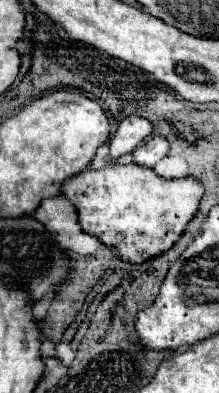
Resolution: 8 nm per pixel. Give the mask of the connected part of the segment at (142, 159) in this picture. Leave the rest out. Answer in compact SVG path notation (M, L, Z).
M154 136L144 146L136 148L132 152L132 158L136 164L152 168L158 160L162 160L168 154L168 150L170 150L170 142L164 136Z

